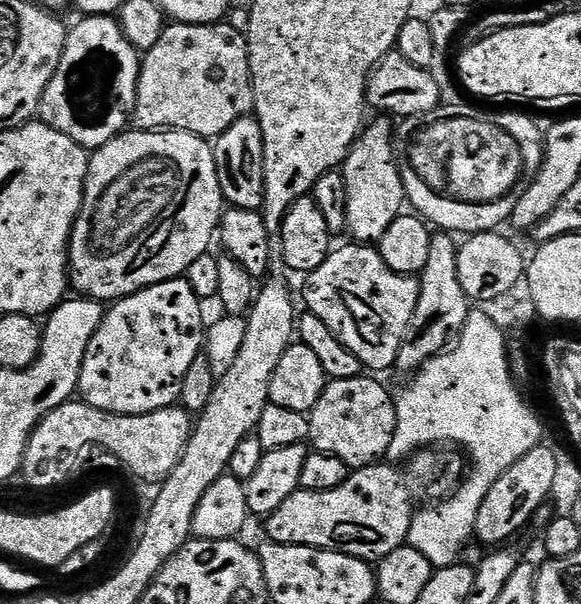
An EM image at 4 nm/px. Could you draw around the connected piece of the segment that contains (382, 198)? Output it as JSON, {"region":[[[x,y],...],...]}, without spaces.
{"region":[[[370,121],[362,129],[343,163],[347,184],[345,225],[348,233],[353,233],[352,241],[357,244],[380,243],[383,232],[391,228],[407,202],[401,179],[399,154],[395,149],[395,126],[392,121],[381,121],[385,122]]]}

